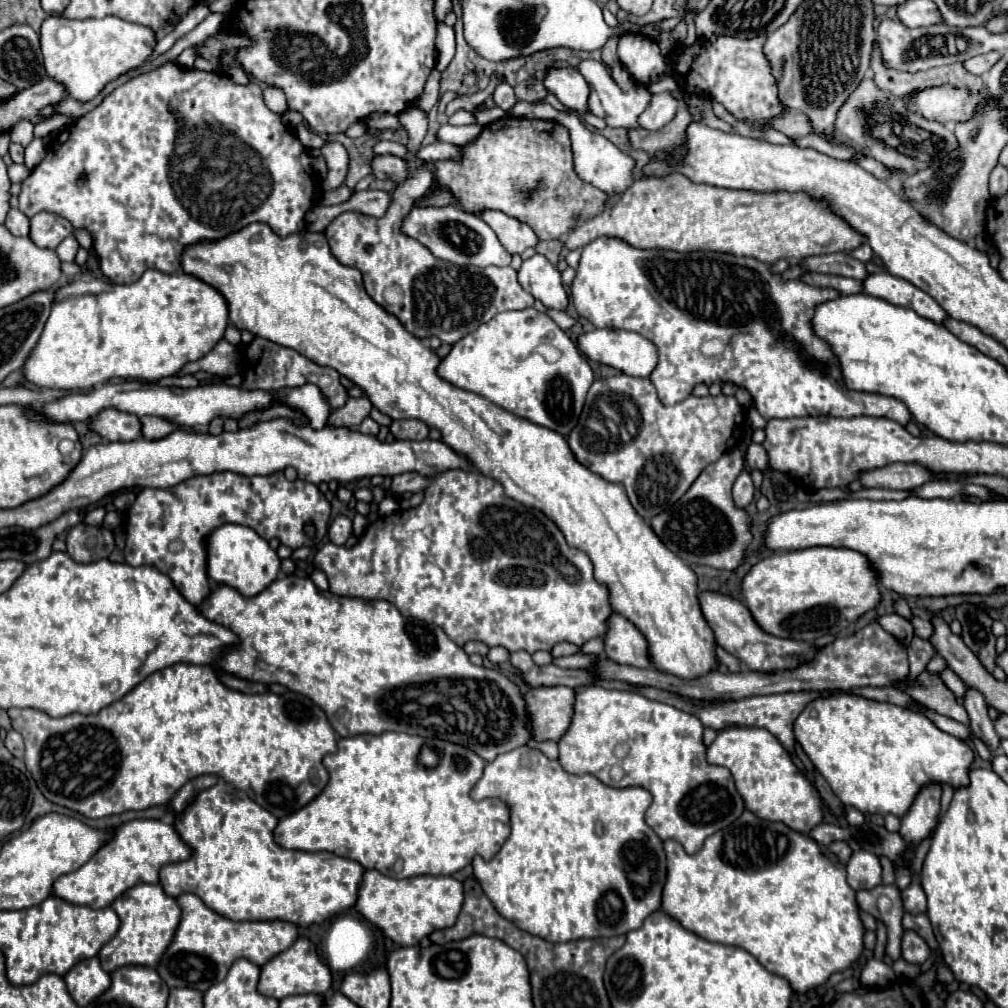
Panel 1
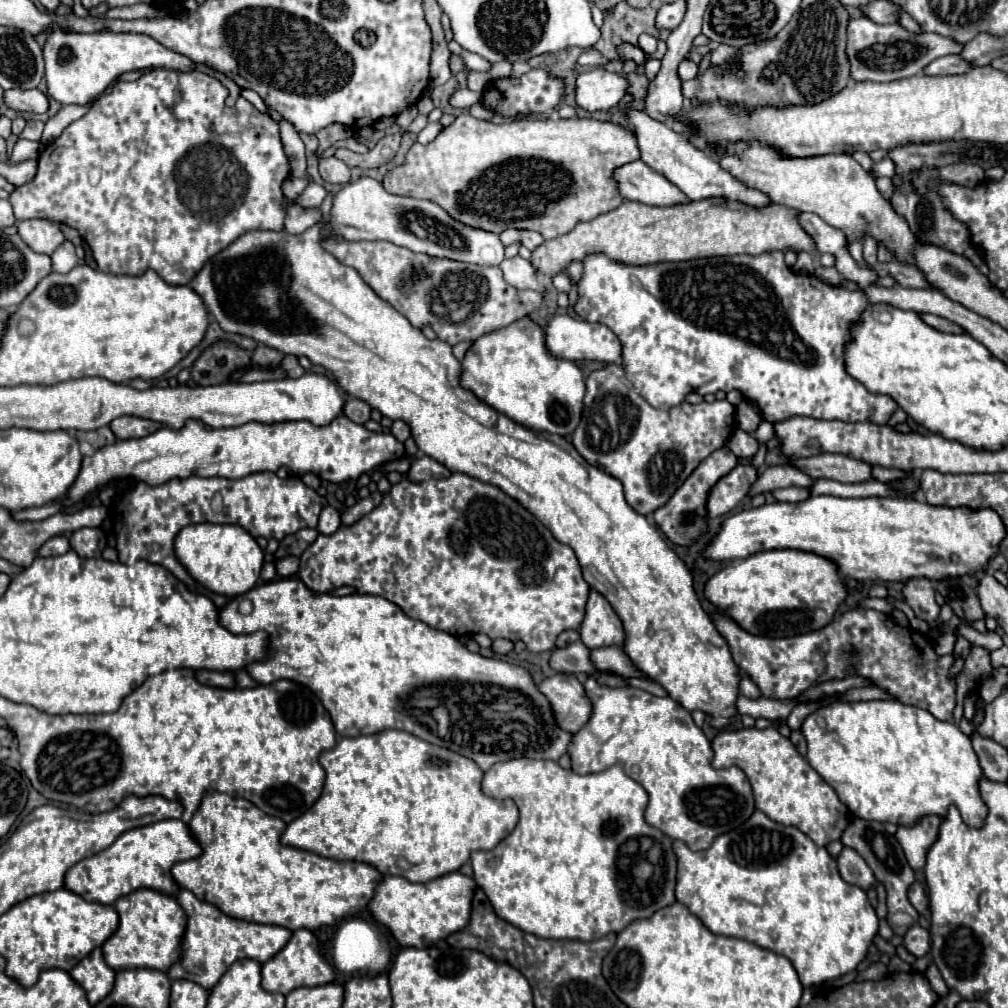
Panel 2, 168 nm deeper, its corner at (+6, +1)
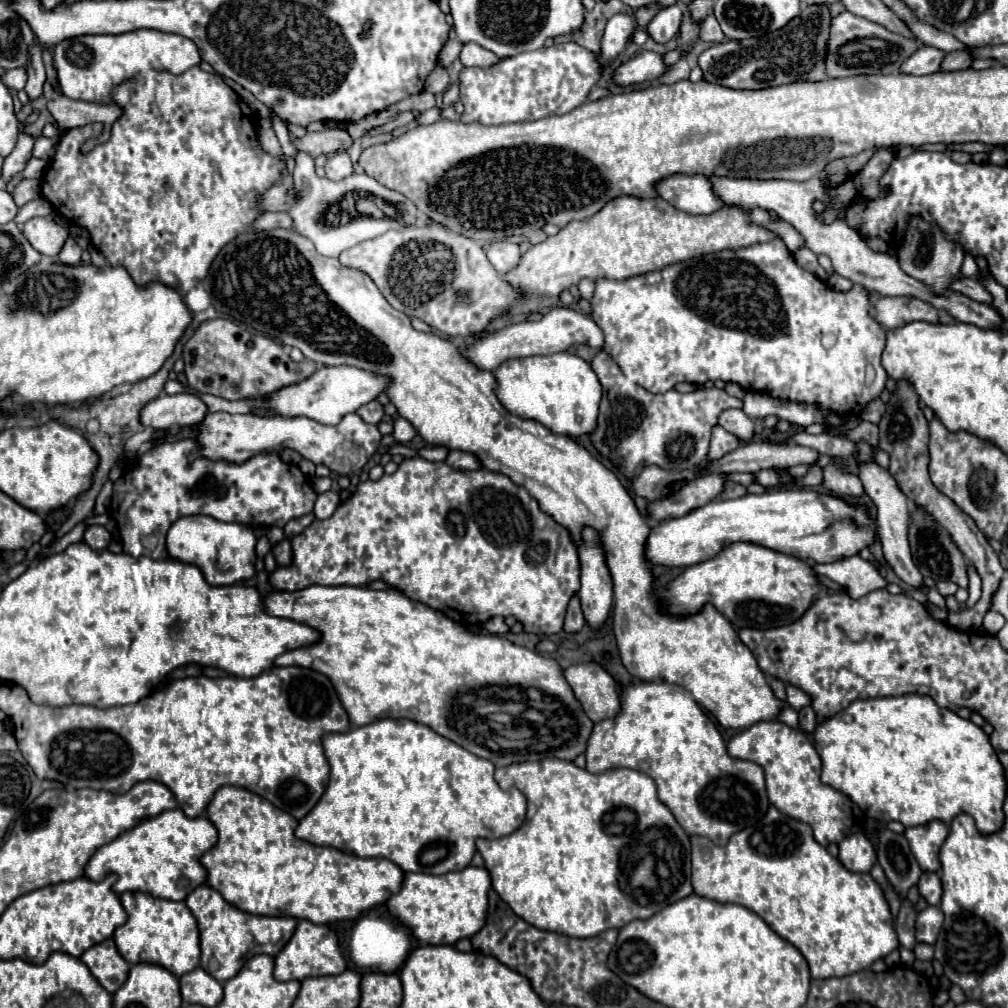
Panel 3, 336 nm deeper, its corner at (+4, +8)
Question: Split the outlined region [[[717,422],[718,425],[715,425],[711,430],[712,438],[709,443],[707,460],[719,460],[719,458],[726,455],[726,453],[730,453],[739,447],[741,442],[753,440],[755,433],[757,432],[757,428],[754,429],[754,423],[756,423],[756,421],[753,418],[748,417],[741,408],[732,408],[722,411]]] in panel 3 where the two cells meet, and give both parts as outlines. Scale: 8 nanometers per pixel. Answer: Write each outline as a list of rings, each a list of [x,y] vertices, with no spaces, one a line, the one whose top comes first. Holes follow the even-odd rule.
[[[741,408],[722,411],[717,422],[721,427],[724,427],[726,431],[736,435],[741,442],[753,440],[757,432],[757,428],[754,429],[754,423],[756,423],[756,421],[748,417]]]
[[[720,424],[715,425],[711,431],[712,438],[709,443],[707,460],[719,460],[719,458],[726,455],[726,453],[734,451],[741,443],[736,435],[726,431]]]

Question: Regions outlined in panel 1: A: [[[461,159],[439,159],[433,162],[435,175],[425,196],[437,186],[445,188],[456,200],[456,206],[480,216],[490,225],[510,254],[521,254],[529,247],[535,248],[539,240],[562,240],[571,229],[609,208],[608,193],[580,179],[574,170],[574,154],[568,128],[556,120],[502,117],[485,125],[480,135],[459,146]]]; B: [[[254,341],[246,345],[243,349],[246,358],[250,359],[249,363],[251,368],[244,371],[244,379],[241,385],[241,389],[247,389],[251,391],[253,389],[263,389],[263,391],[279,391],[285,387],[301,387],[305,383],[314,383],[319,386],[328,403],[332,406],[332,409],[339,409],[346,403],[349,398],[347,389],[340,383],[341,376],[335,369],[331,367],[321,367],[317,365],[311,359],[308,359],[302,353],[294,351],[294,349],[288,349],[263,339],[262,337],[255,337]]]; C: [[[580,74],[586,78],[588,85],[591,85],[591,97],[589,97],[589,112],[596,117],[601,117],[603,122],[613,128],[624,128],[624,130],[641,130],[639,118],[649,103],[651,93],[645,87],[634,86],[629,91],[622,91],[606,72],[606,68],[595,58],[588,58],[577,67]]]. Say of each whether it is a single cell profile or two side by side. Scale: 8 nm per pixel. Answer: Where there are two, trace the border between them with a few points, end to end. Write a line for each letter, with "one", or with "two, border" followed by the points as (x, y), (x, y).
A: two, border (480, 215), (483, 211), (487, 210), (504, 212), (524, 222), (539, 239)
B: one
C: one

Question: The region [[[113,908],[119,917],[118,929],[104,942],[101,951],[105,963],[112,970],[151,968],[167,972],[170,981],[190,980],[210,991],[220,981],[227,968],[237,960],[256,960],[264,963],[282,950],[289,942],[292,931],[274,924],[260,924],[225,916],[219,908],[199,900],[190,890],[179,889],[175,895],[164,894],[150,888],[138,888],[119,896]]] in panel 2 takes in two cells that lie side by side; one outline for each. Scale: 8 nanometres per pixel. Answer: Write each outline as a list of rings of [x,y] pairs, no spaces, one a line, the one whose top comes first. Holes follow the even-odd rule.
[[[138,888],[119,896],[113,908],[118,913],[119,926],[101,946],[107,966],[115,971],[151,968],[167,972],[178,958],[187,924],[187,916],[175,897],[150,888]]]
[[[185,888],[179,889],[174,897],[187,916],[187,924],[182,935],[178,958],[167,971],[170,981],[190,980],[210,991],[233,962],[246,959],[260,963],[267,962],[286,946],[293,934],[288,928],[282,926],[246,922],[246,920],[225,916],[219,908],[199,900]]]

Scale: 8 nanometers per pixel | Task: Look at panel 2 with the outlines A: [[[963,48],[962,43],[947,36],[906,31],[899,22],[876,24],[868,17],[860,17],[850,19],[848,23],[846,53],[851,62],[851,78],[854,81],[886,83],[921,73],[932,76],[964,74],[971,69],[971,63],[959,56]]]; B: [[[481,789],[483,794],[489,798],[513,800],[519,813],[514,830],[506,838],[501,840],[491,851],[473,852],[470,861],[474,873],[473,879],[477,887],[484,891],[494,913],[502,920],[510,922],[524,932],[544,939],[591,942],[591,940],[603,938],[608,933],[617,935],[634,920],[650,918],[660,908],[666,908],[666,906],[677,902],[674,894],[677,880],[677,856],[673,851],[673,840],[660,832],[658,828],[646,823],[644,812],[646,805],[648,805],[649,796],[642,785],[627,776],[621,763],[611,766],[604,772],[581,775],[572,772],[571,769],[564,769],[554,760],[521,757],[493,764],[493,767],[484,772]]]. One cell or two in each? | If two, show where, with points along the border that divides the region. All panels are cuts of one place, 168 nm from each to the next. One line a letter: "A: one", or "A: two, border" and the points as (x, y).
A: two, border (958, 55), (941, 55), (934, 59), (923, 72)
B: one

